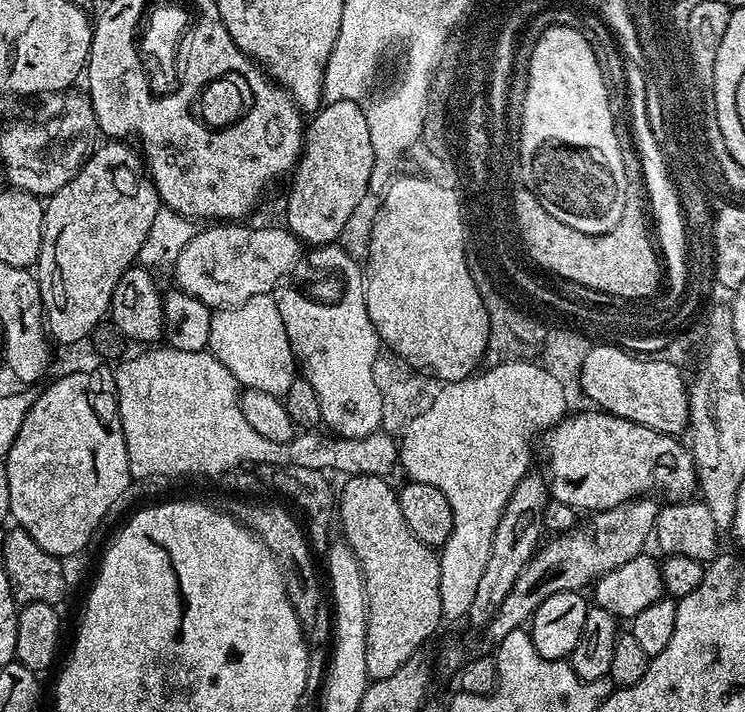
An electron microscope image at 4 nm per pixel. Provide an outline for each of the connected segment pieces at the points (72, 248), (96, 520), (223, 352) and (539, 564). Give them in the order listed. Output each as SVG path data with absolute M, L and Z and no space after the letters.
M128 142L104 143L93 151L78 174L74 174L62 190L47 197L44 204L44 233L34 275L40 283L46 331L57 345L87 341L92 331L109 315L114 286L118 286L118 278L122 278L122 274L137 263L154 216L162 207L160 195L152 185L152 177L146 171L141 153L133 145L132 149Z
M100 367L104 368L68 372L53 384L45 383L45 388L35 393L30 410L22 422L22 430L18 430L18 438L14 438L14 446L10 446L6 457L11 519L22 530L26 530L26 534L30 534L30 538L34 538L42 550L57 558L83 553L87 549L104 515L119 502L128 483L134 480L128 465L126 438L120 421L116 377L111 367Z
M270 294L255 295L238 307L217 309L211 318L207 349L234 374L241 387L281 398L290 390L298 372L282 316Z
M652 498L628 500L605 512L595 513L591 517L592 529L589 532L569 531L567 534L556 534L551 537L548 548L541 547L532 561L518 574L510 594L496 607L492 618L490 633L493 641L499 642L510 634L510 630L524 628L532 615L550 598L550 594L559 592L580 592L610 570L638 558L645 551L644 543L649 543L656 527L656 516L661 505L655 504Z

